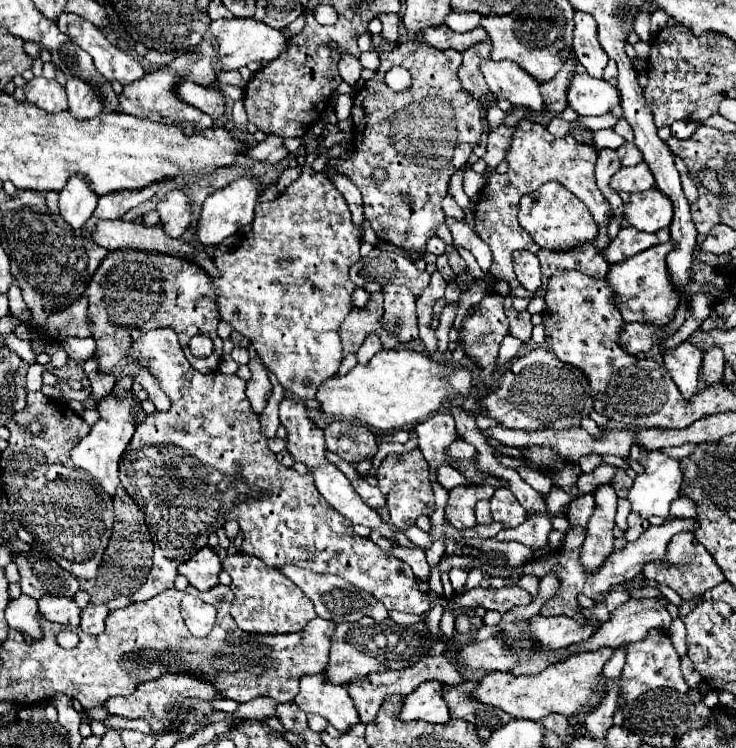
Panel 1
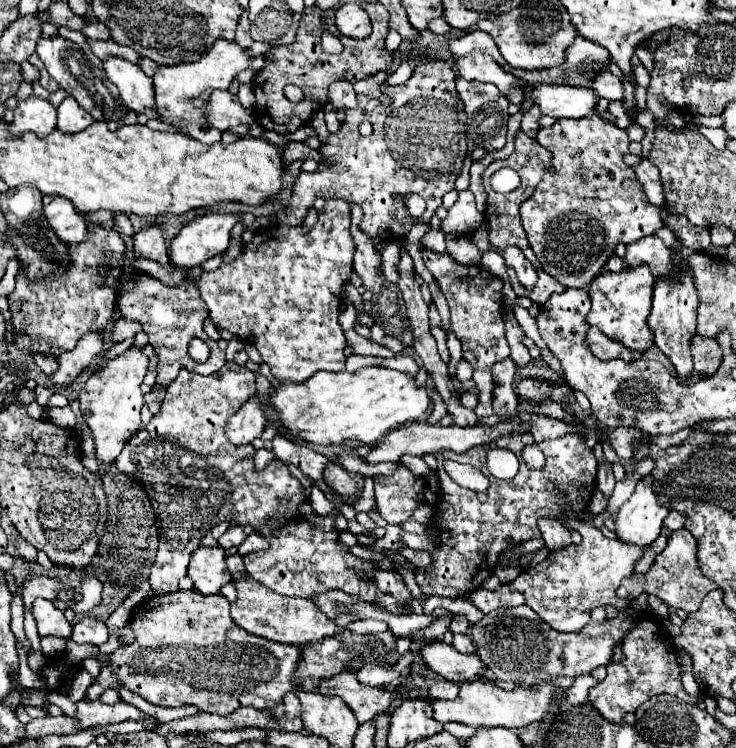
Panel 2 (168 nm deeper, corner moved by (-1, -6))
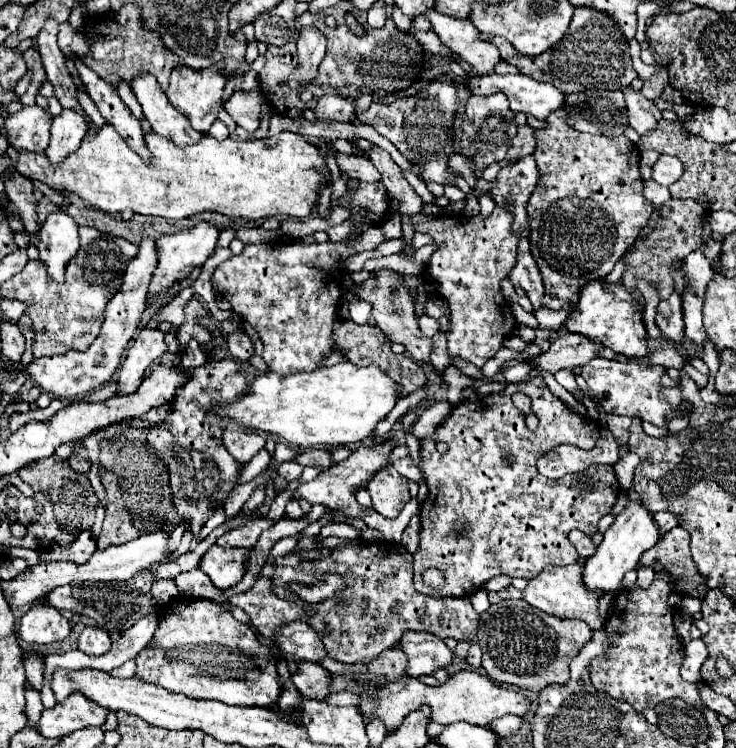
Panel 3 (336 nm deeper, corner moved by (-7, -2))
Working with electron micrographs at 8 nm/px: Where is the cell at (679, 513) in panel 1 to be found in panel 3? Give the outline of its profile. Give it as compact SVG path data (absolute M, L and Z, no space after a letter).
M657 512L657 514L653 514L653 520L661 528L661 532L669 532L671 528L675 528L679 524L677 518L673 514L669 514L669 512Z

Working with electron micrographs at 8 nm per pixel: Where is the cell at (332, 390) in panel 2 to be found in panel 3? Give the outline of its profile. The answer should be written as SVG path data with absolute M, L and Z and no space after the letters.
M341 362L329 368L319 368L313 372L295 372L295 374L275 374L265 372L251 380L245 396L241 396L235 402L217 404L213 412L221 418L227 418L231 422L237 422L245 428L267 432L273 436L279 436L287 444L293 444L295 448L325 448L325 446L349 446L357 444L365 438L369 438L375 430L375 426L393 410L397 402L397 382L393 382L385 372L377 370L377 366L359 368L351 362Z

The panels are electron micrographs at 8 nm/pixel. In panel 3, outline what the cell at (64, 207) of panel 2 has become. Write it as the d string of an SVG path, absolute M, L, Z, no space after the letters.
M63 210L49 214L33 244L39 250L39 260L47 266L47 274L55 282L65 280L65 266L79 250L79 234L75 220Z

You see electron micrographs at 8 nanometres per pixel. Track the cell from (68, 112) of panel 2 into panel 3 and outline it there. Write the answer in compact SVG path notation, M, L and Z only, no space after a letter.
M63 110L51 122L51 142L45 148L45 156L51 164L61 162L73 154L87 134L87 120L73 110Z

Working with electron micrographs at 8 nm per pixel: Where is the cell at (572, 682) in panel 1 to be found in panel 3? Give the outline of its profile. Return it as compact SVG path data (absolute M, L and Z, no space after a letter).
M461 670L449 676L445 684L439 686L427 686L419 682L413 676L405 676L399 680L387 680L383 676L355 676L355 674L333 674L331 672L331 688L333 692L353 692L359 696L359 714L367 720L381 720L387 726L387 732L393 732L401 726L403 718L409 712L419 710L419 706L429 706L431 708L431 720L439 724L453 724L453 722L469 722L475 726L487 726L495 718L515 714L515 716L525 716L529 710L529 700L521 692L505 690L495 686L487 676L471 670Z

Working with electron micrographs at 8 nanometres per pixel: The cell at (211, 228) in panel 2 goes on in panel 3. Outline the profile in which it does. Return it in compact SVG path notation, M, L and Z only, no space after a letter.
M201 222L191 230L183 230L171 236L163 236L157 240L157 268L153 270L153 278L149 282L149 290L147 290L147 304L155 304L157 298L165 296L167 290L171 286L175 286L179 280L187 278L193 268L203 266L203 262L211 256L211 252L217 248L217 238L219 238L219 230L215 224L211 222Z

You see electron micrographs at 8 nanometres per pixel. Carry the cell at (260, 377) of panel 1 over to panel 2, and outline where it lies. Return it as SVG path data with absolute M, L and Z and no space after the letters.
M259 394L251 396L227 422L227 438L233 444L249 444L265 428L265 406Z

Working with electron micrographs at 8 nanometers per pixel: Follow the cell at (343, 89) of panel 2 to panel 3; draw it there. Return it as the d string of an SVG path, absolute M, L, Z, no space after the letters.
M337 94L323 96L315 106L315 116L319 122L349 122L353 118L353 100L341 98Z

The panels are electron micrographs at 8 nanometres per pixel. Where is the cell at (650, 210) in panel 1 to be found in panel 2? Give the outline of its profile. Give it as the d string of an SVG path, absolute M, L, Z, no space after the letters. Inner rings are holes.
M597 114L579 120L555 120L553 126L539 130L537 140L553 154L553 170L543 176L533 196L521 204L521 224L543 270L555 276L565 288L583 288L603 270L617 242L629 244L663 228L661 208L651 206L647 198L635 190L635 182L631 182L631 168L623 162L623 154L629 146L625 130L601 122ZM579 172L583 178L577 178Z

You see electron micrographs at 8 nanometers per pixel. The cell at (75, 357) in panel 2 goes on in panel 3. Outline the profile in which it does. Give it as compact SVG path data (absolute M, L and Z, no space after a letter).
M145 238L139 244L139 254L129 262L125 270L123 284L119 288L119 294L111 298L111 302L105 308L105 322L101 326L101 334L95 338L95 342L85 350L85 352L69 352L63 356L53 356L53 358L33 358L27 366L25 372L31 376L33 384L39 386L43 392L51 396L61 396L67 400L75 400L81 396L87 396L83 392L91 392L105 382L111 380L115 368L119 366L121 354L127 348L127 344L137 336L141 314L145 310L145 294L147 294L147 284L149 278L153 276L157 262L157 248L155 240Z

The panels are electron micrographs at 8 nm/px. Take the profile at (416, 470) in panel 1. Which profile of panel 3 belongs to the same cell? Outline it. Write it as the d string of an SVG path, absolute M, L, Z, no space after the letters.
M387 466L381 470L381 474L375 474L377 478L373 478L365 490L369 490L371 494L371 502L373 508L385 516L385 518L395 518L403 506L411 500L409 496L409 488L407 488L407 478L397 474L397 470L393 466Z

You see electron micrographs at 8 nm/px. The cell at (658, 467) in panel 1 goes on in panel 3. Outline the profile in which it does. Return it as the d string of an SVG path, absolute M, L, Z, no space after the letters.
M639 498L629 500L629 508L617 516L615 524L603 534L603 542L599 544L595 556L587 558L583 564L583 582L589 590L601 594L613 594L621 588L621 580L625 572L635 570L643 552L653 548L659 540L659 526L653 522L653 514L641 504Z

